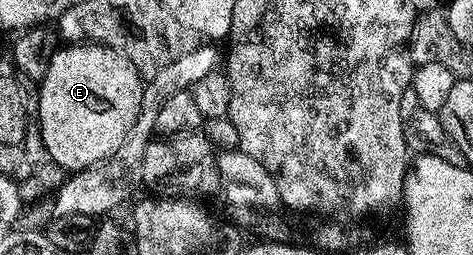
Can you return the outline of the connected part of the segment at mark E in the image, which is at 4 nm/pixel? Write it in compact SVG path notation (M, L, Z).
M70 43L59 48L51 62L47 73L42 78L38 89L38 105L36 101L36 129L42 132L42 145L46 153L65 171L86 169L90 165L100 163L108 155L124 143L124 135L132 131L132 123L143 116L142 87L144 78L138 74L136 67L124 55L112 51L103 45L89 43Z

